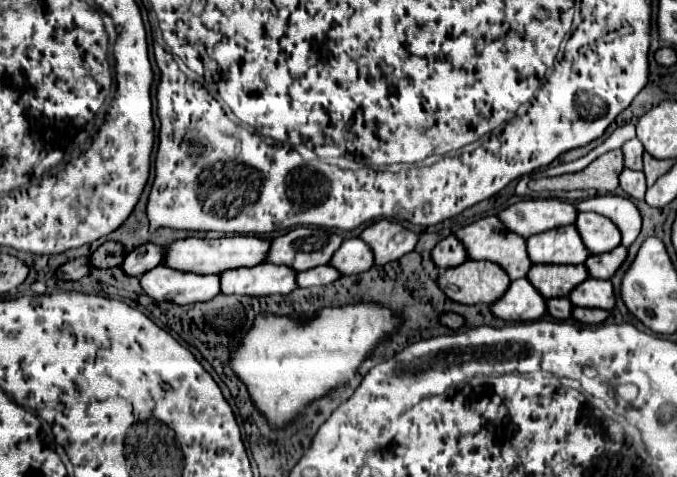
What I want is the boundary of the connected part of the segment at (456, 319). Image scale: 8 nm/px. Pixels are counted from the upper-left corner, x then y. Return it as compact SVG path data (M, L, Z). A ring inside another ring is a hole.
M443 313L443 315L439 317L439 321L441 321L445 327L449 327L449 329L459 329L459 327L463 325L463 317L457 315L457 313Z

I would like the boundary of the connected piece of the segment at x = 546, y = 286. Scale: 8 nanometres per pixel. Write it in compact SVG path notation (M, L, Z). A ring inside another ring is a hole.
M531 265L529 283L545 297L567 297L569 291L587 279L585 265Z

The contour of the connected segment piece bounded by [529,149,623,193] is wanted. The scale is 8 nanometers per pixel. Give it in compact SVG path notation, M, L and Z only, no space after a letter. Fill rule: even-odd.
M613 149L613 151L597 157L589 167L585 167L579 173L531 179L529 189L533 189L533 191L597 189L597 191L611 193L619 185L617 177L621 171L623 171L623 153L621 153L621 149Z

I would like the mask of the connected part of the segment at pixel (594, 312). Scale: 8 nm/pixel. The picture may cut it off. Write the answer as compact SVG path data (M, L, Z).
M573 307L571 317L573 317L575 321L581 321L581 323L597 325L597 323L603 323L603 321L609 317L609 311L605 311L605 309L583 309L583 307Z

